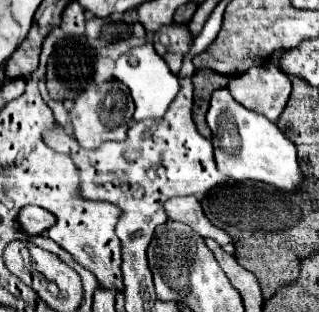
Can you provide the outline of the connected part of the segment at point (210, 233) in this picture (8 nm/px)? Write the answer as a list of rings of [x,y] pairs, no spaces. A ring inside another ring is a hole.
[[[173,197],[165,203],[165,211],[167,211],[169,219],[191,225],[191,229],[197,231],[205,239],[215,239],[219,245],[231,243],[229,235],[221,233],[221,229],[217,229],[215,225],[209,225],[209,221],[205,221],[205,215],[201,213],[201,203],[195,197]]]

